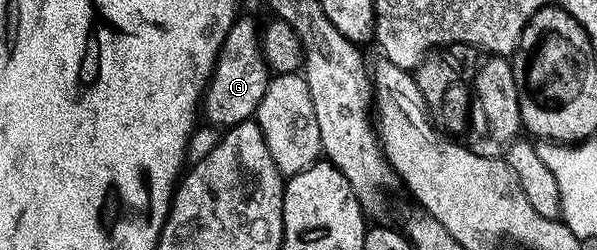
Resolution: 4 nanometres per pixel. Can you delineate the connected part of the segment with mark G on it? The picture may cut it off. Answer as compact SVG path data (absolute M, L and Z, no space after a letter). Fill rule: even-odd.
M245 16L235 18L228 36L224 36L224 44L214 61L214 71L210 74L200 103L205 121L219 128L251 121L257 115L260 100L264 100L271 77L272 72L266 67L262 55L259 27L254 27L253 20Z

